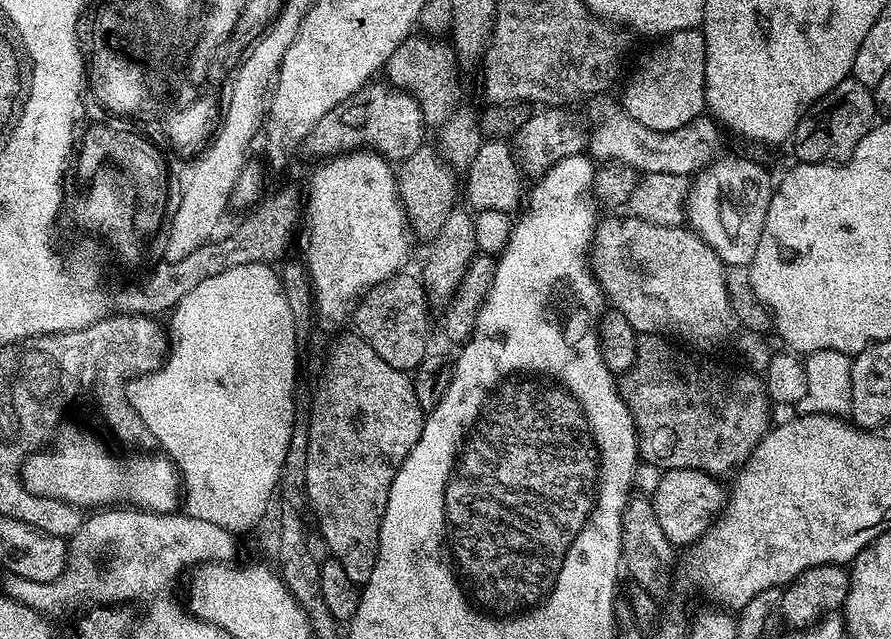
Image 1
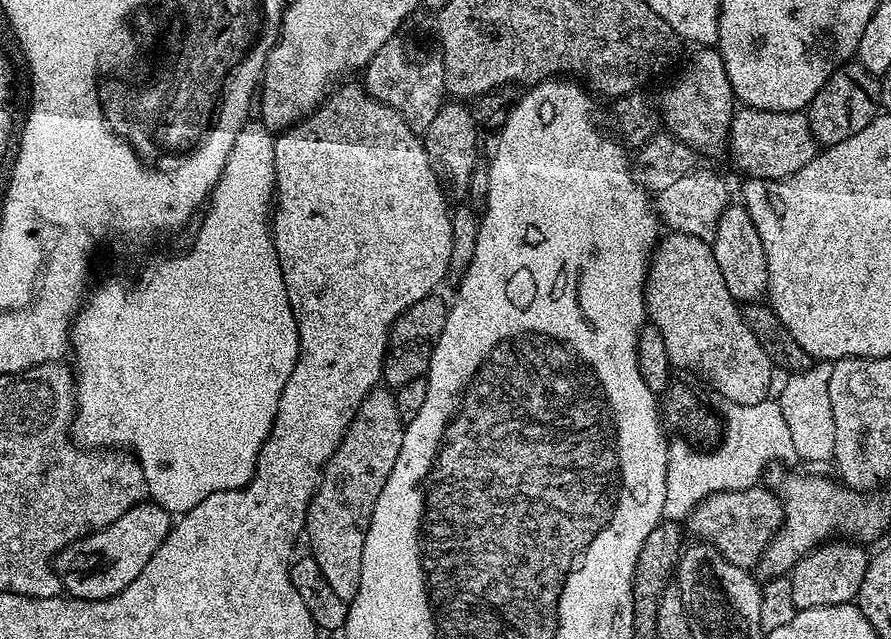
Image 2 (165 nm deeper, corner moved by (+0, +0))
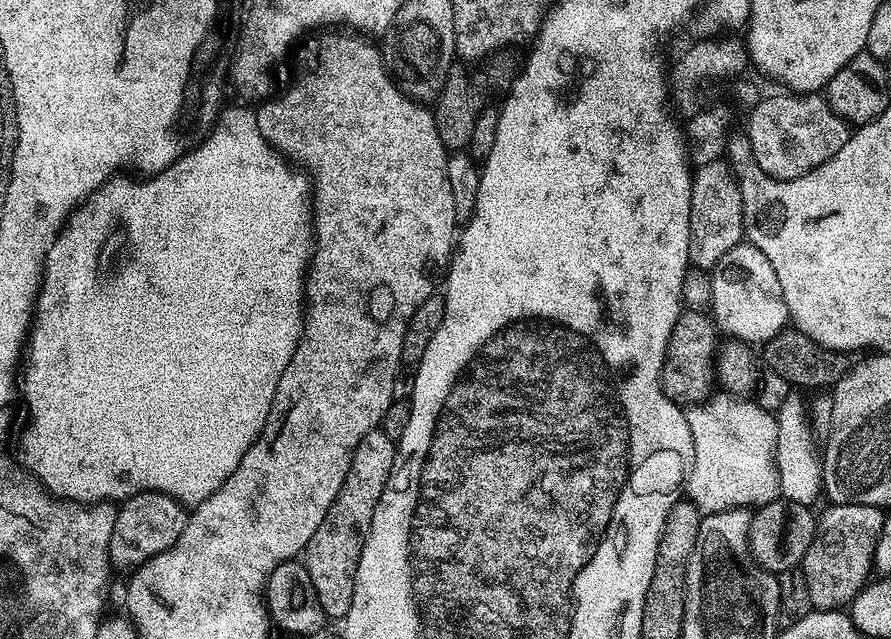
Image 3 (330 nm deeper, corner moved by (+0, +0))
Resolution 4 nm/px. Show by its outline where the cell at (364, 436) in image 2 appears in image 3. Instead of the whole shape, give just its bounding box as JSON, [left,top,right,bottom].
[302,430,397,618]

